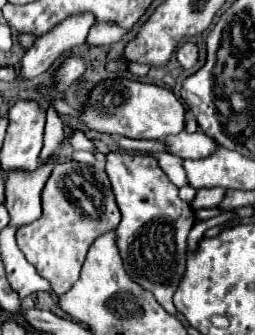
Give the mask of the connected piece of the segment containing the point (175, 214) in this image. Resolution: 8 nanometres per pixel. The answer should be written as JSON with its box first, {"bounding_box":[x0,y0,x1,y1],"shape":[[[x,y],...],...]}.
{"bounding_box":[105,151,197,315],"shape":[[[113,151],[107,155],[105,171],[123,215],[117,227],[117,249],[125,271],[137,285],[151,291],[171,315],[175,315],[173,295],[185,273],[187,235],[197,221],[193,209],[179,199],[179,189],[167,179],[151,155]]]}

